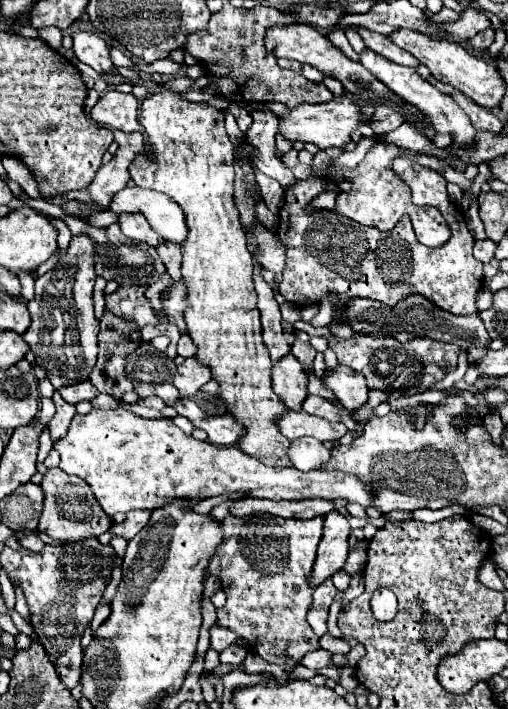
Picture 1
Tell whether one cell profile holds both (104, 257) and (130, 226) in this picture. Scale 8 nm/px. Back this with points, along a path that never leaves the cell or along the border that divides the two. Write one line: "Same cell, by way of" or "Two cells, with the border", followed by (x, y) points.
Two cells, with the border (117, 223), (120, 226), (120, 231), (128, 239), (135, 240), (135, 242), (149, 244), (149, 246), (152, 247), (156, 247)

